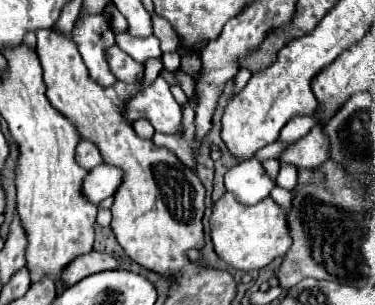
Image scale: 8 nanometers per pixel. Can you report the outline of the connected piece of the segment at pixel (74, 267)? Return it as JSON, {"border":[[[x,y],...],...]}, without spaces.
{"border":[[[89,252],[79,256],[77,260],[73,260],[65,270],[63,270],[63,280],[67,282],[67,286],[77,284],[79,280],[97,274],[97,272],[105,272],[105,270],[115,270],[119,268],[119,262],[111,256],[111,254],[101,254],[101,252]]]}

